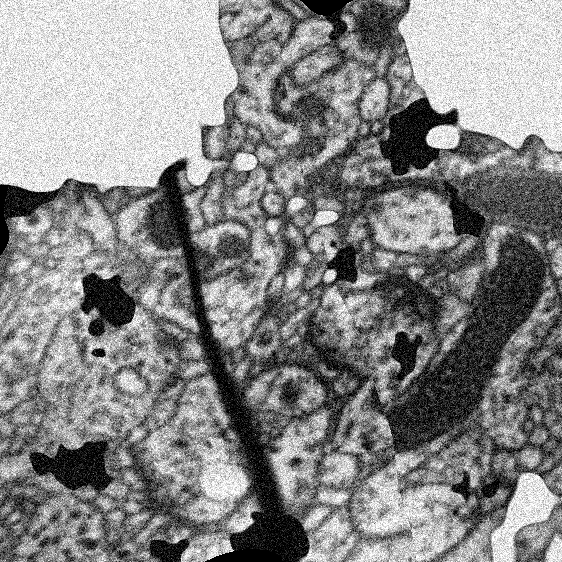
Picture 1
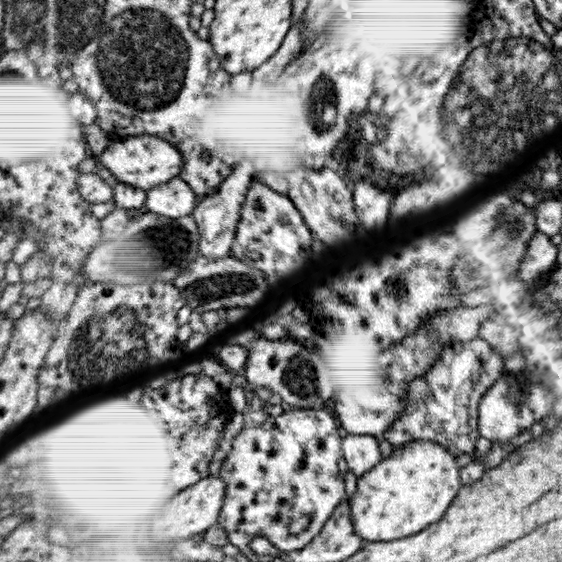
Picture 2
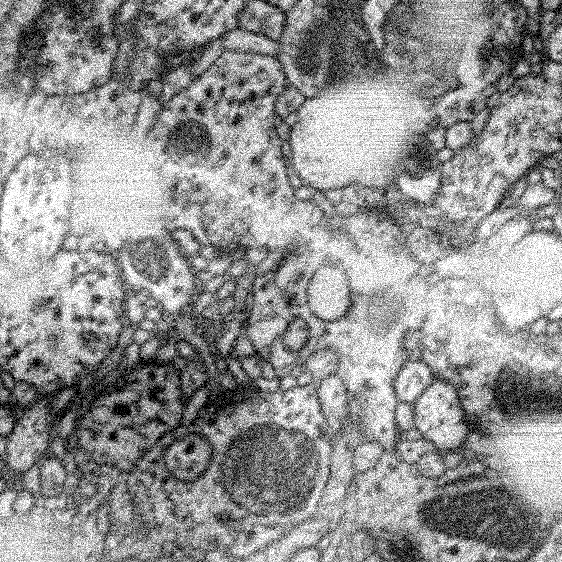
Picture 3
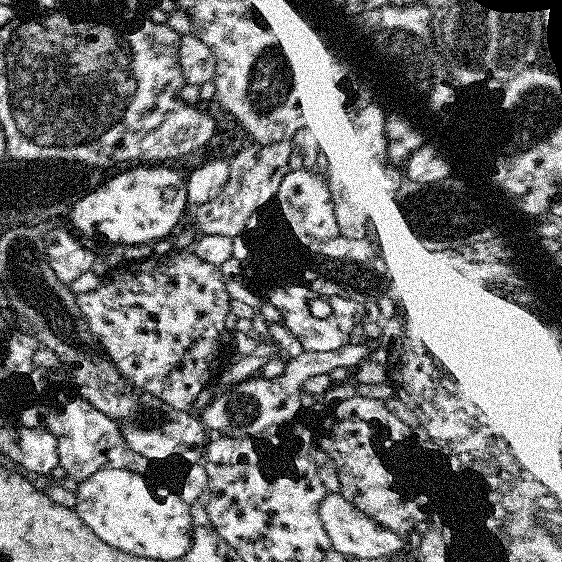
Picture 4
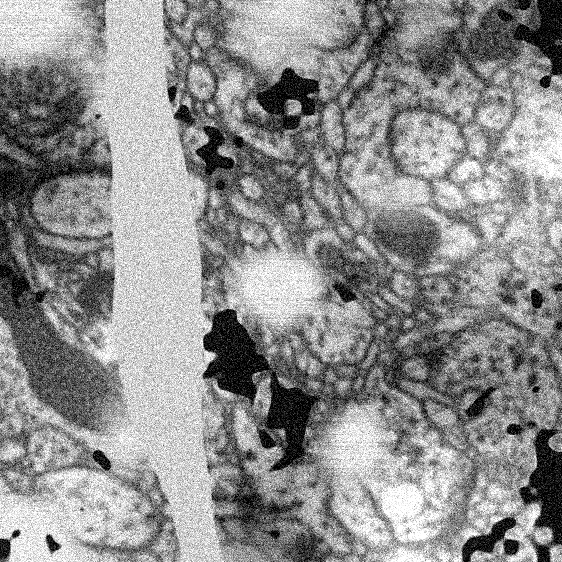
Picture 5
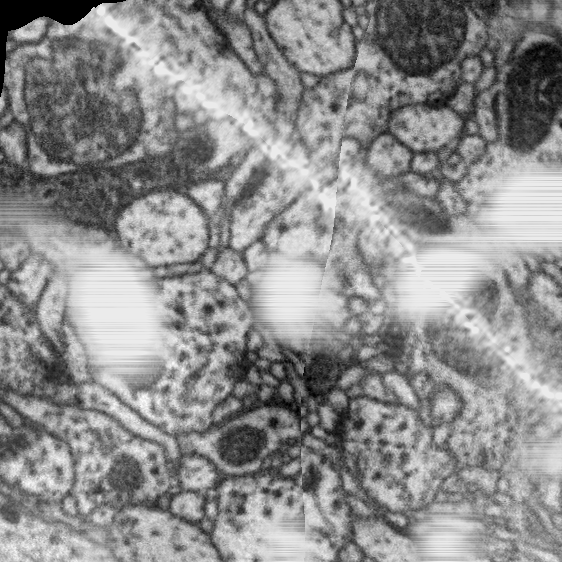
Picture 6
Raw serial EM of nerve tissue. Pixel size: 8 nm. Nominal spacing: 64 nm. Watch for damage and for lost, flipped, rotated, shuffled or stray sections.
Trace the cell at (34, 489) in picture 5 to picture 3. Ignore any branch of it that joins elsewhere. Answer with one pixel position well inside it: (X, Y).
(33, 219)

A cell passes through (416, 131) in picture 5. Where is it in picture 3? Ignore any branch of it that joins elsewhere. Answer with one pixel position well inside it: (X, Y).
(437, 415)

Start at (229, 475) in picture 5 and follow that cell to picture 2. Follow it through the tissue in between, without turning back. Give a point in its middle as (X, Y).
(359, 454)

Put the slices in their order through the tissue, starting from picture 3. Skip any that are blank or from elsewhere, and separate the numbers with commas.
3, 6, 2, 4, 1, 5

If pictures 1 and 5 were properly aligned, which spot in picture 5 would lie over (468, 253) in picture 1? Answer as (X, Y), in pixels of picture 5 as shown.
(40, 240)

